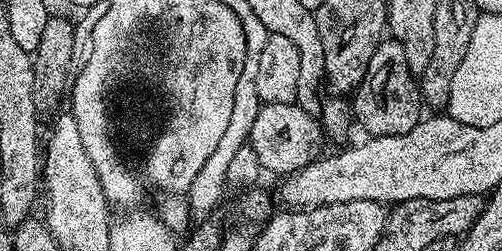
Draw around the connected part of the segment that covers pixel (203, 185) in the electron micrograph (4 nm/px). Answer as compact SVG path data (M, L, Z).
M255 21L245 22L244 36L246 37L246 45L248 46L249 53L244 58L244 68L238 77L238 85L234 88L234 109L230 109L230 122L226 124L226 130L222 133L222 138L218 140L214 153L210 153L210 157L208 158L207 170L209 172L213 171L216 175L201 173L198 177L194 177L194 181L186 192L188 210L191 218L196 221L207 220L213 214L211 211L219 205L220 198L224 195L225 176L227 176L230 161L234 161L234 153L238 153L238 149L242 149L248 143L250 129L254 127L254 117L258 115L262 106L255 77L258 74L259 52L263 49L266 38L264 26Z

